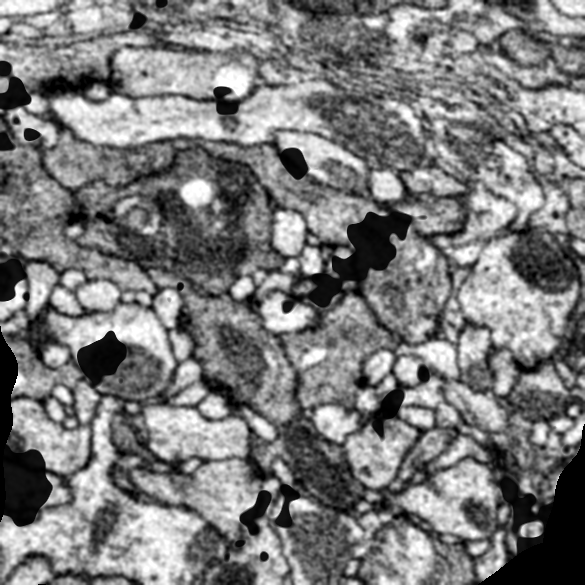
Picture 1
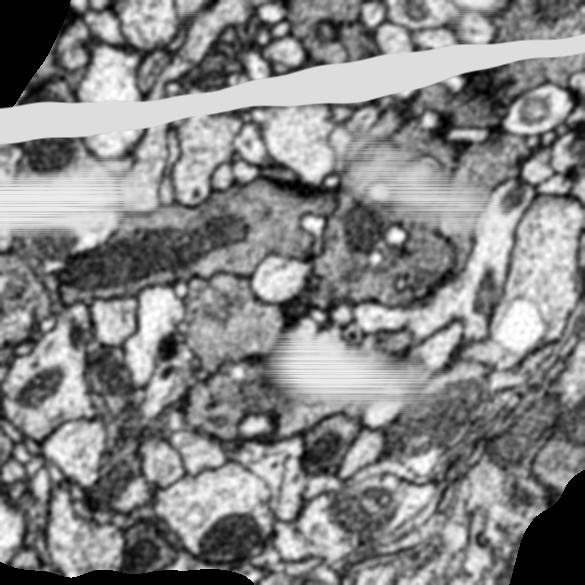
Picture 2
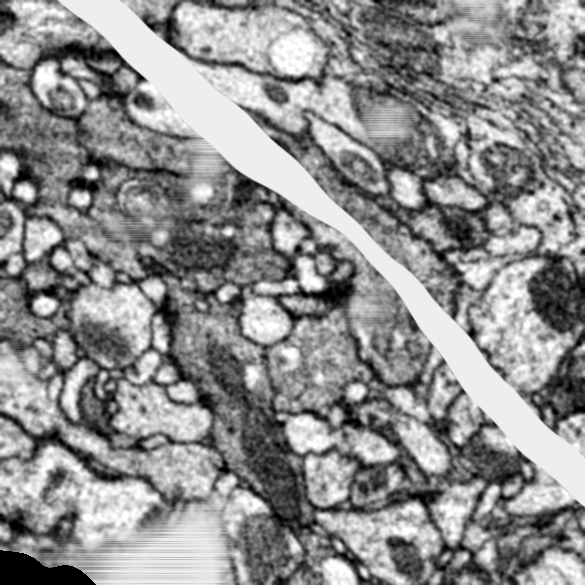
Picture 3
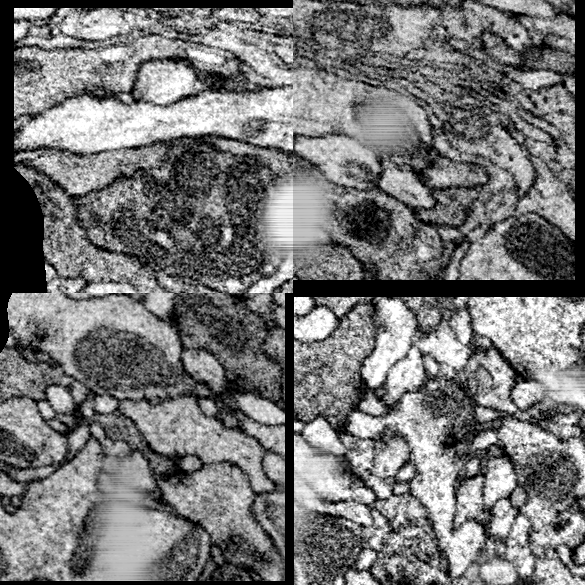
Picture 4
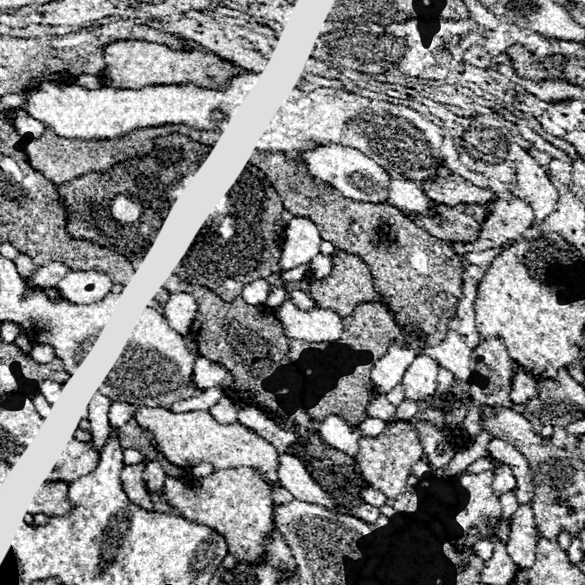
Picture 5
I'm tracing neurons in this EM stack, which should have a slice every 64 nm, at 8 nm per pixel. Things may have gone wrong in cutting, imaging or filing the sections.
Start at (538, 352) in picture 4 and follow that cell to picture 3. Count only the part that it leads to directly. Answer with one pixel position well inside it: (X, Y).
(531, 315)

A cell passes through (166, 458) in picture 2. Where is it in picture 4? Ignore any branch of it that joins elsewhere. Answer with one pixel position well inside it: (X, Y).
(527, 392)

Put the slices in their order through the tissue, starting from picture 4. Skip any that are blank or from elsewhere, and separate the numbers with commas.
4, 5, 1, 3, 2

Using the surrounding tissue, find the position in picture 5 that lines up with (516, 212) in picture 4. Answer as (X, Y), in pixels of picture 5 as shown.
(538, 231)

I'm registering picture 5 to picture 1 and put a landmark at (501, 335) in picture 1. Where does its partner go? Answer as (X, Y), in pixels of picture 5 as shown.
(511, 340)

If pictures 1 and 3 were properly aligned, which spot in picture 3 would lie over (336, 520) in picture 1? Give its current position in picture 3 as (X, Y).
(283, 528)

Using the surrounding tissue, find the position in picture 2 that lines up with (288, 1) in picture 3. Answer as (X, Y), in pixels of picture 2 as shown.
(570, 335)

